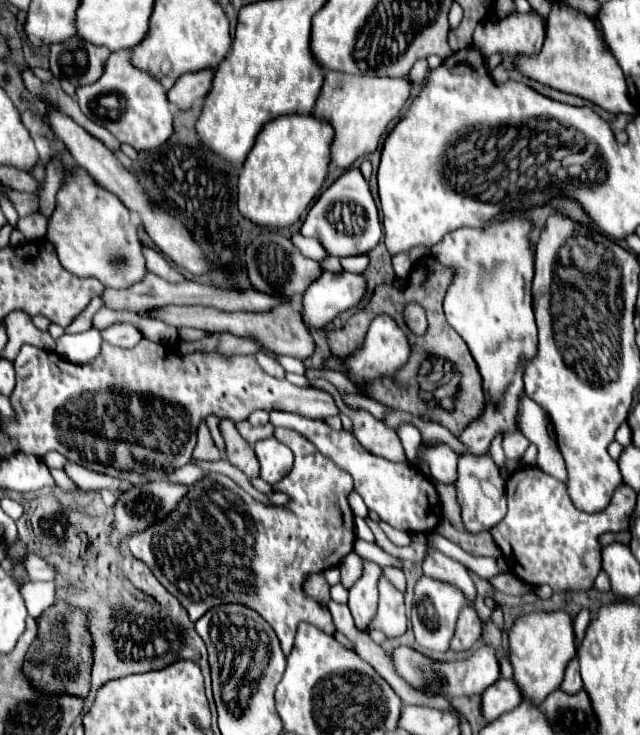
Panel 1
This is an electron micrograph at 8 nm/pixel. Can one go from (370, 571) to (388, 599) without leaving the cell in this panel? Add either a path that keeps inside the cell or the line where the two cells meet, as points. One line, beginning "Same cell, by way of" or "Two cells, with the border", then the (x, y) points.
Two cells, with the border (369, 631), (369, 627), (371, 627), (372, 620), (376, 617), (377, 614), (379, 603), (379, 592), (377, 585), (381, 575), (383, 574)

